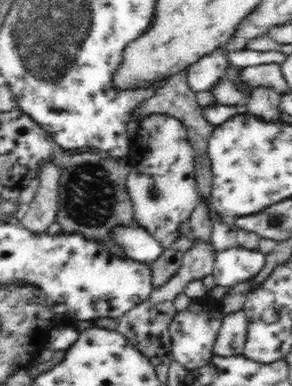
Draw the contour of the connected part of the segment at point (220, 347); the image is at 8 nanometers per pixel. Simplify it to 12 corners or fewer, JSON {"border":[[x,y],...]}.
{"border":[[224,314],[212,355],[241,355],[248,318]]}

